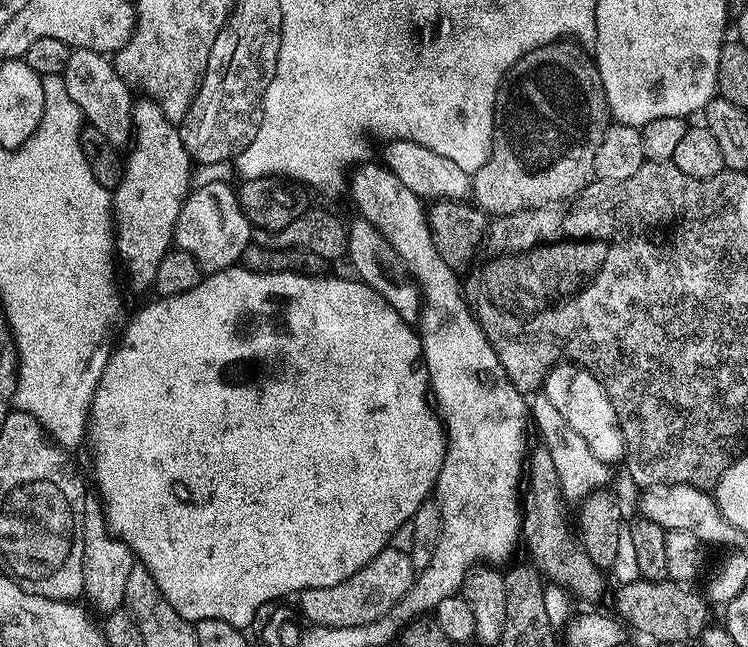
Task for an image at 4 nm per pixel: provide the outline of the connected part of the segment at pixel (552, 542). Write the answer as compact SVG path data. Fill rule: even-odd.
M543 450L529 455L526 460L526 483L522 488L522 511L520 530L523 547L528 547L531 563L540 569L545 577L557 585L566 587L573 595L584 600L596 600L604 592L605 573L583 551L570 540L568 522L564 518L566 501L560 490L558 472L550 454Z

